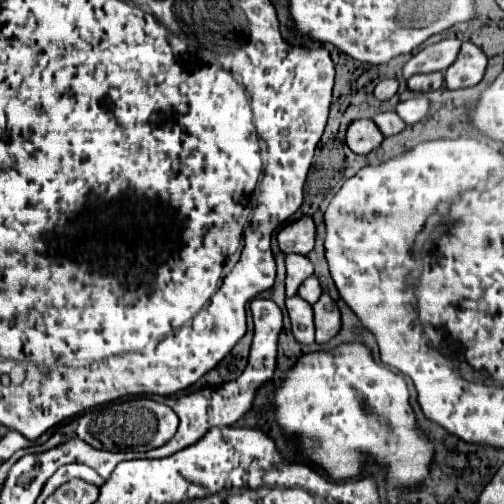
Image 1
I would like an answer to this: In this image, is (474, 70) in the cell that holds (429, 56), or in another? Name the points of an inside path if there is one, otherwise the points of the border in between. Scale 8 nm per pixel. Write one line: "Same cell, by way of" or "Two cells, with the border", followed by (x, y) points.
Two cells, with the border (443, 72), (446, 72), (448, 67), (458, 58), (463, 42)

